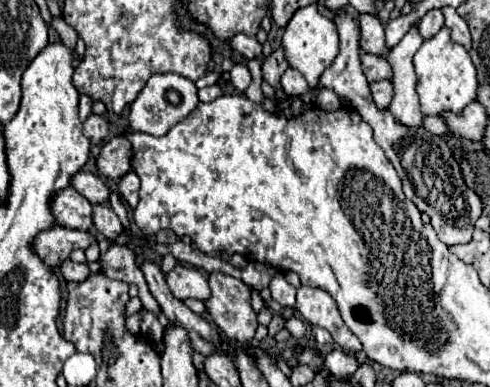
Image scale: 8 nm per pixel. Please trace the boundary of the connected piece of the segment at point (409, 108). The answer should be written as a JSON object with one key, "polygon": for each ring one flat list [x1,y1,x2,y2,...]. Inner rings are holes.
{"polygon":[[411,25,407,35,395,47,391,47,385,57,393,67,393,99,389,111,393,113,395,121,407,127,419,127,423,123,413,69,413,55,417,53,421,43,423,37,419,37,419,25]]}

